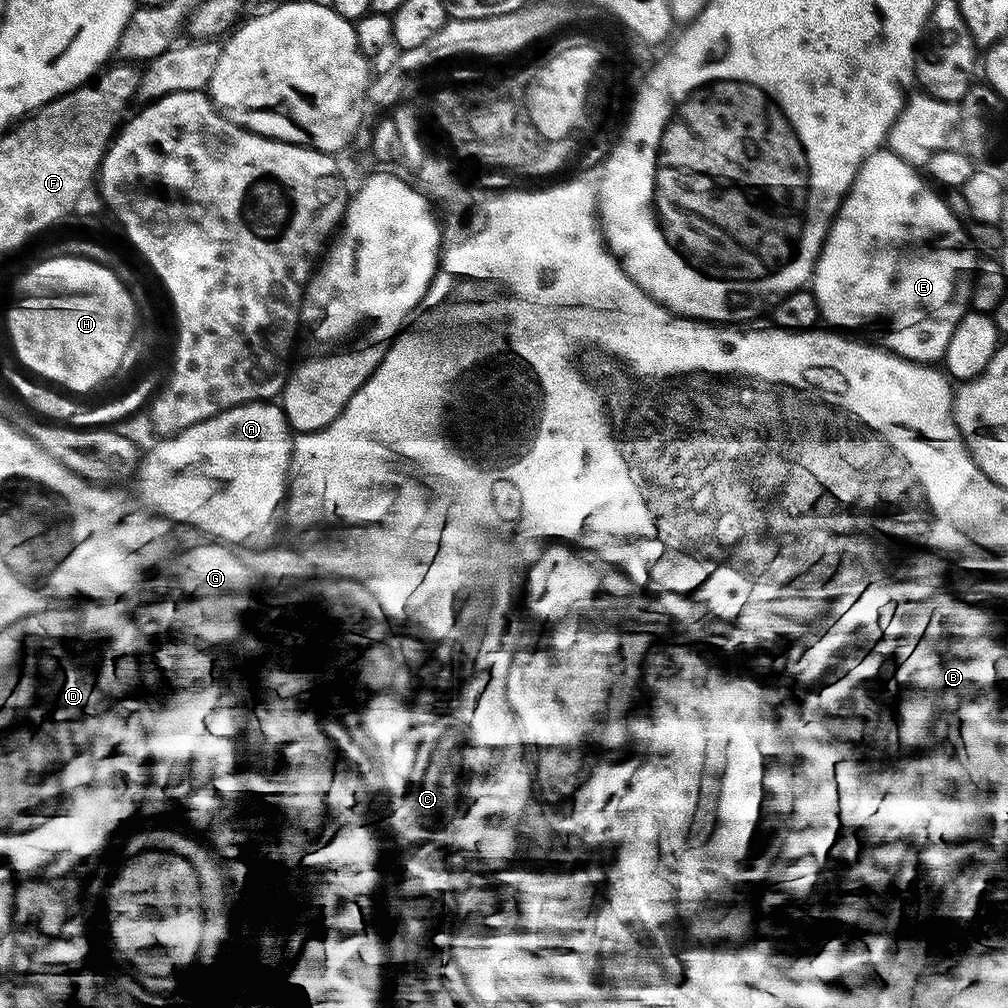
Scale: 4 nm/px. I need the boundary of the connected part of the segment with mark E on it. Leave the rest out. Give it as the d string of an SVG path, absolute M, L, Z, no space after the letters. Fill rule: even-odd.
M884 151L871 153L858 170L856 181L828 229L816 269L812 271L810 291L821 317L832 323L829 325L852 330L848 328L869 324L888 332L887 347L897 356L913 362L940 362L960 319L969 311L978 256L972 253L963 226L935 192L937 189L898 153Z

